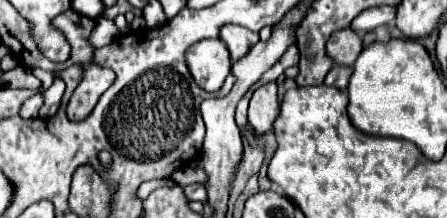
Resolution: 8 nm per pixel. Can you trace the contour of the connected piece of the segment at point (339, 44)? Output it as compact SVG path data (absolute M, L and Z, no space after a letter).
M352 28L334 32L326 44L326 54L336 64L342 64L342 66L352 66L360 52L362 52L362 40Z

